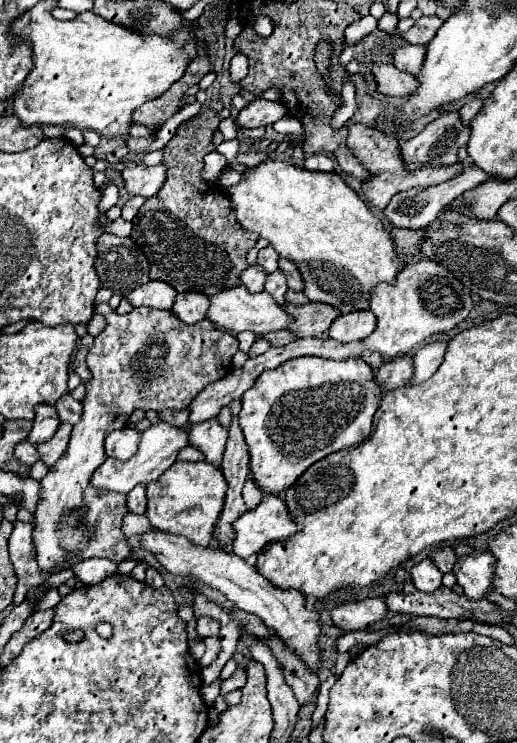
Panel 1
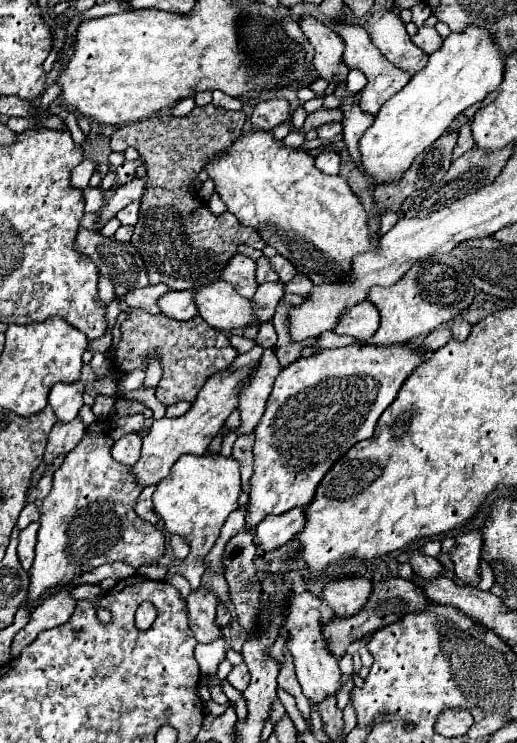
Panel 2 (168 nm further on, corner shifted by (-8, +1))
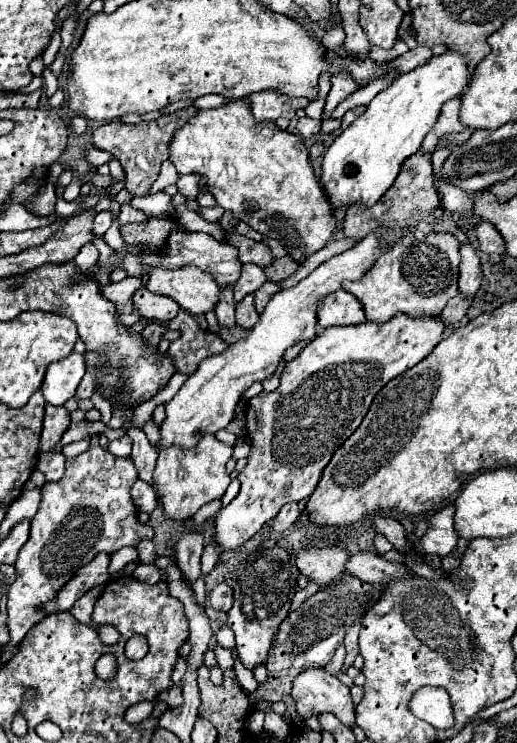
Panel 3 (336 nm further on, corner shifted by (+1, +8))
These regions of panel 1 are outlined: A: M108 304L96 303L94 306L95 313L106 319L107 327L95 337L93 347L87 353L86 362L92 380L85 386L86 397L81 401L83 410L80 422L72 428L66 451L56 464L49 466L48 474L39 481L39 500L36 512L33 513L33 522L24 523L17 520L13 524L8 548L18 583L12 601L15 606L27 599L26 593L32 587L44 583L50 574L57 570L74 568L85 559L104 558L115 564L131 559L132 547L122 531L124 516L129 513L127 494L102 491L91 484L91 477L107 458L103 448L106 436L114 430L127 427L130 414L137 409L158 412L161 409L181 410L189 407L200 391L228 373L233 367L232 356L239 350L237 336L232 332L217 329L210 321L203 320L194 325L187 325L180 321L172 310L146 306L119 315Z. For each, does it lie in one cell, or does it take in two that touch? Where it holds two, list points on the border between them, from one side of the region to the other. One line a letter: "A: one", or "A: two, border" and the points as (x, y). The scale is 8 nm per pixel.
A: two, border (33, 522), (31, 538), (37, 566), (41, 570), (51, 573)

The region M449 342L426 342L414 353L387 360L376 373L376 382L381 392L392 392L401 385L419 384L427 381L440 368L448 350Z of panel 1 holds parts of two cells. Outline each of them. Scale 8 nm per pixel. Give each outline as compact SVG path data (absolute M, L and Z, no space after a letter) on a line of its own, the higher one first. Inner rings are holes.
M435 341L426 342L413 353L413 377L411 384L419 384L427 381L436 370L440 368L448 350L449 342Z
M413 353L387 360L376 373L381 392L392 392L401 385L409 384L413 377Z

